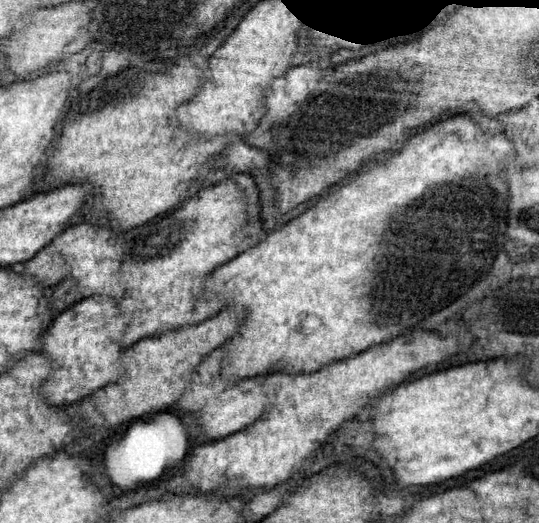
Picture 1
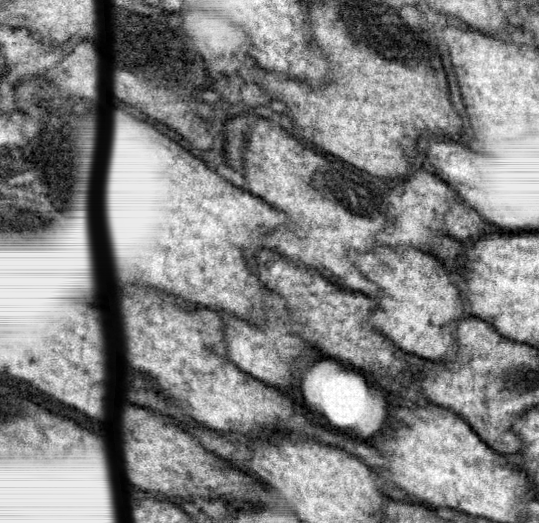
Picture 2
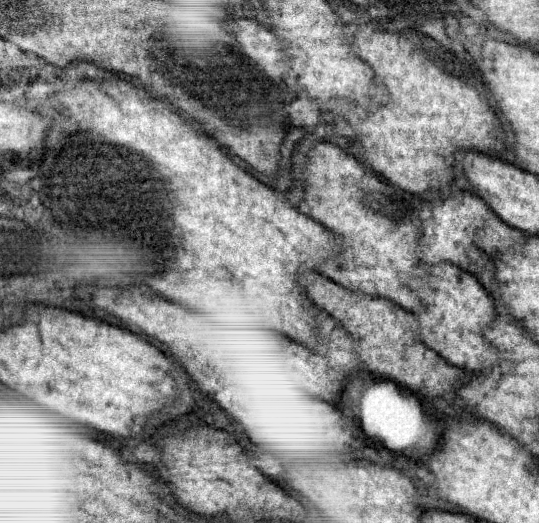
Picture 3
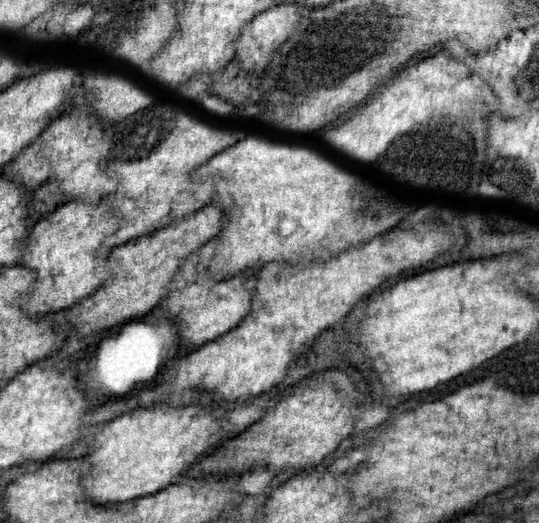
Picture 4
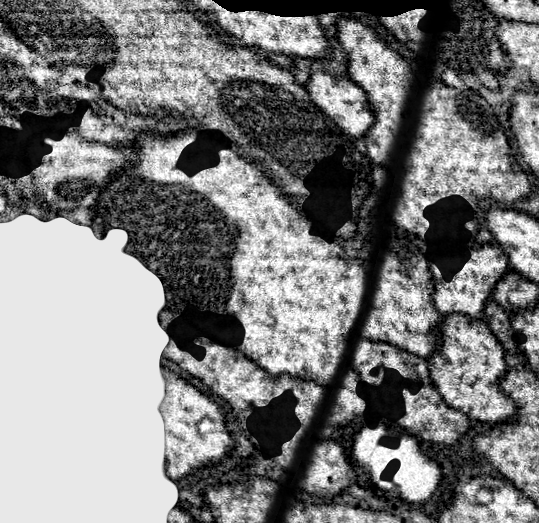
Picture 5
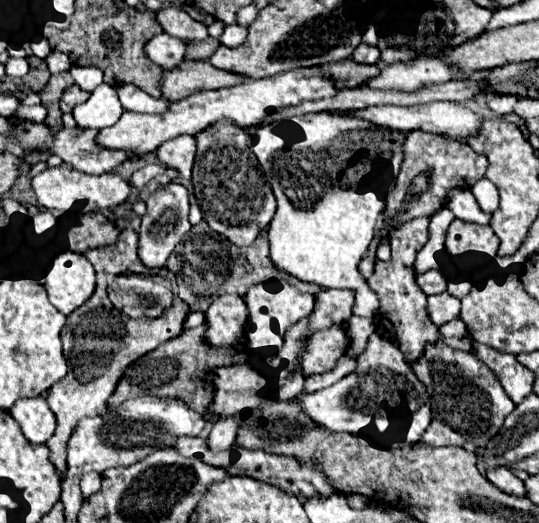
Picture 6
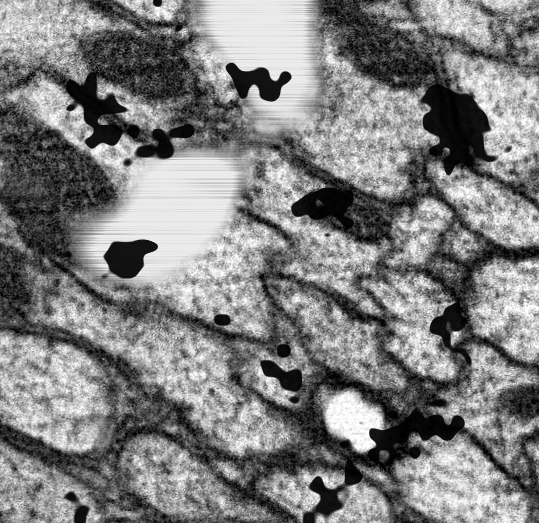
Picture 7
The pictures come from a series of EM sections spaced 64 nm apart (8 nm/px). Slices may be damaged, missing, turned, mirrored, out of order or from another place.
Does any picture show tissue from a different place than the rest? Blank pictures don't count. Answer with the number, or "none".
6

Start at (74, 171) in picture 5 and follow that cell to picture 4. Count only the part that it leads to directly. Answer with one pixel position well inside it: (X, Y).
(520, 156)

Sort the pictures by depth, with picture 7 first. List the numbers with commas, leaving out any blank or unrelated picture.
7, 2, 4, 1, 3, 5

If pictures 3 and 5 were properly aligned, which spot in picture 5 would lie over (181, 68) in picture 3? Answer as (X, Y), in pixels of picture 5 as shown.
(239, 111)

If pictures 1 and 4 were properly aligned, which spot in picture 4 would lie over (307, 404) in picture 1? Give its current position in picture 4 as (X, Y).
(282, 311)

